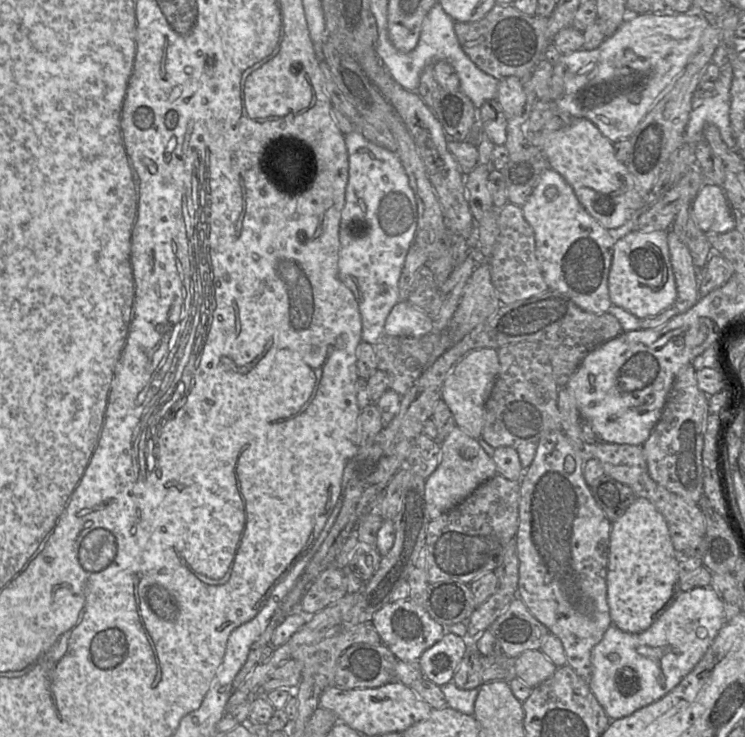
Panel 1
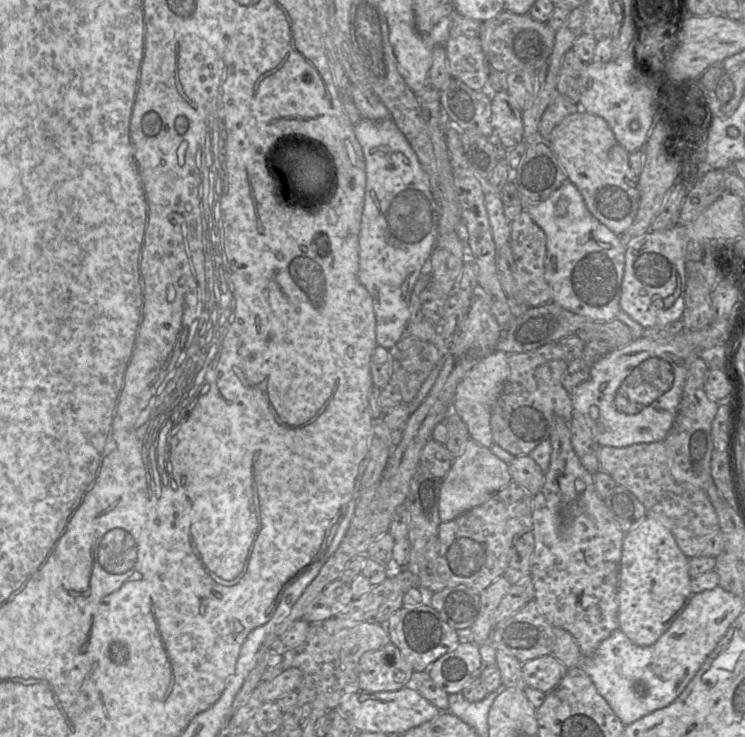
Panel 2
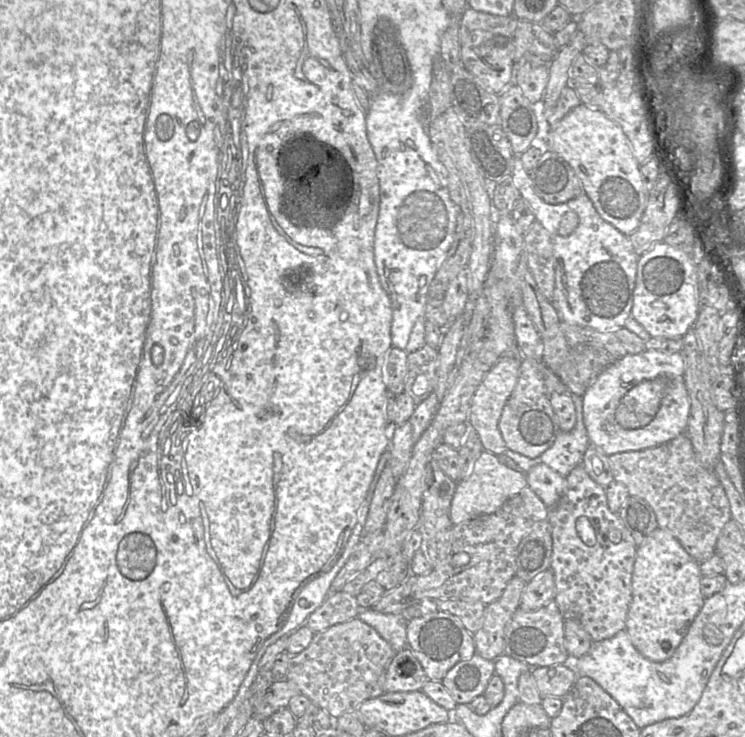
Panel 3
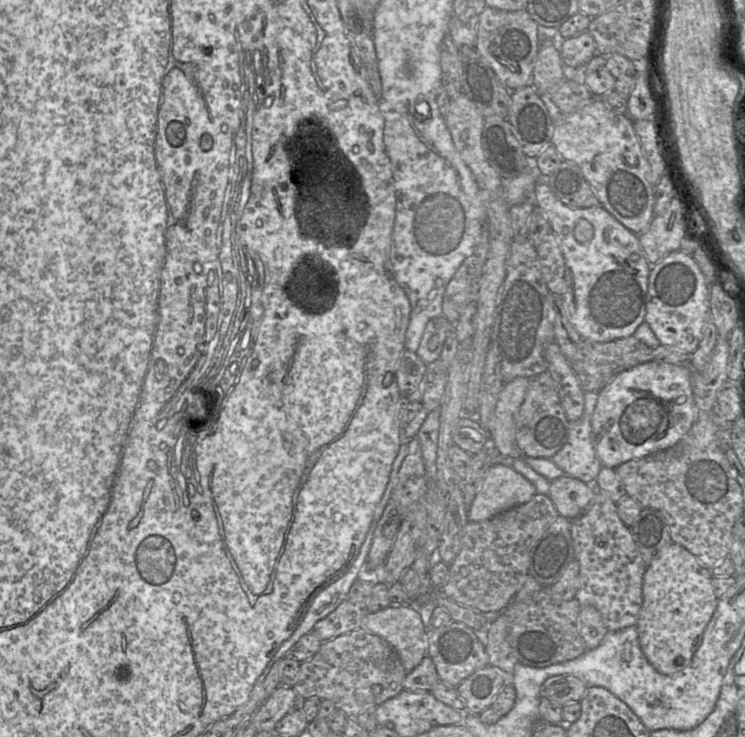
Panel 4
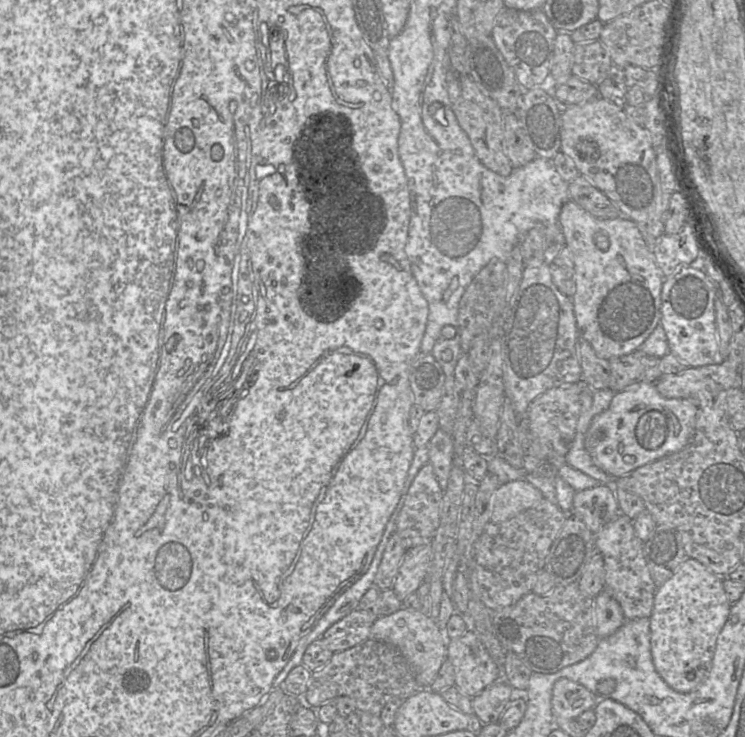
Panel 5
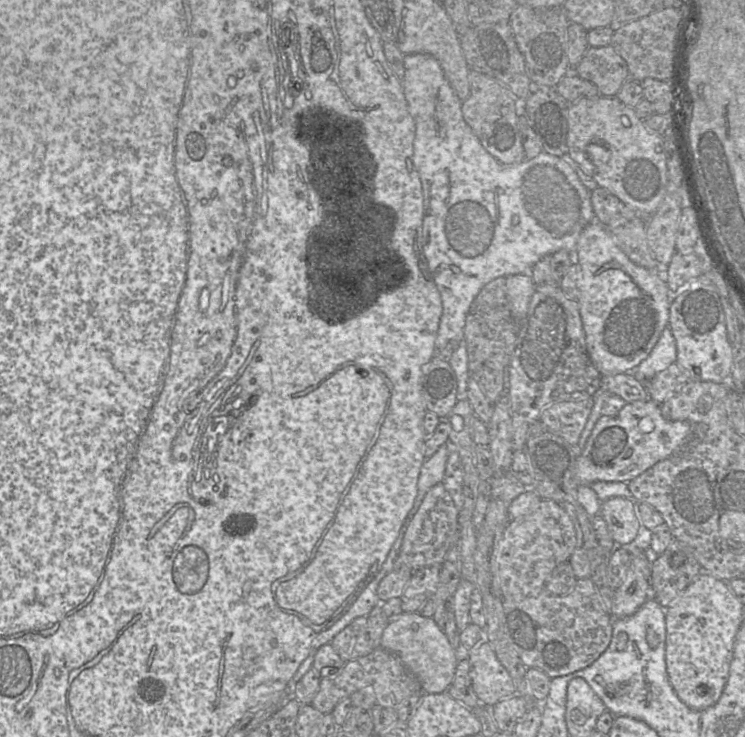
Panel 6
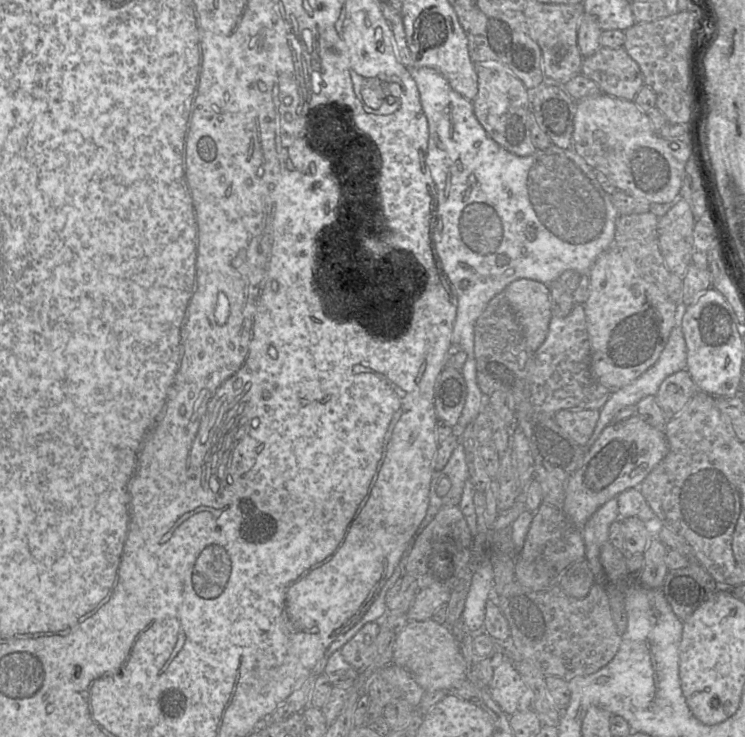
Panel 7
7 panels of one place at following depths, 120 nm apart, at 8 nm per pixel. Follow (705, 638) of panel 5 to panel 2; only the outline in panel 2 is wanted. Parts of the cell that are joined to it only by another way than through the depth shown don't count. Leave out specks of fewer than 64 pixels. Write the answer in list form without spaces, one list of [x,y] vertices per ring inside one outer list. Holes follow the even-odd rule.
[[[646,515],[625,533],[620,561],[618,587],[618,629],[635,645],[653,645],[684,610],[692,595],[689,558],[678,547],[671,531],[653,517]]]

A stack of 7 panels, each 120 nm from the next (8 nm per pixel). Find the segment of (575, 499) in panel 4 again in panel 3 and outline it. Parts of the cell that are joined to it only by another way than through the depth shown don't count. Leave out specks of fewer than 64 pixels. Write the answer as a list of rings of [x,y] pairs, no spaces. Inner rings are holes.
[[[539,462],[525,473],[529,487],[547,507],[555,506],[566,490],[566,478]]]

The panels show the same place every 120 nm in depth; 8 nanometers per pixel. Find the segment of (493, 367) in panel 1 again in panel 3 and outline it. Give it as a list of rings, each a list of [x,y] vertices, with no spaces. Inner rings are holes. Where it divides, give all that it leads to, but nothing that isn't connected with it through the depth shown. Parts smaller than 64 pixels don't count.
[[[500,357],[486,373],[472,398],[468,422],[474,427],[476,433],[479,435],[483,448],[494,455],[505,454],[508,450],[499,430],[499,419],[505,403],[516,386],[519,366],[520,361],[514,357]]]

